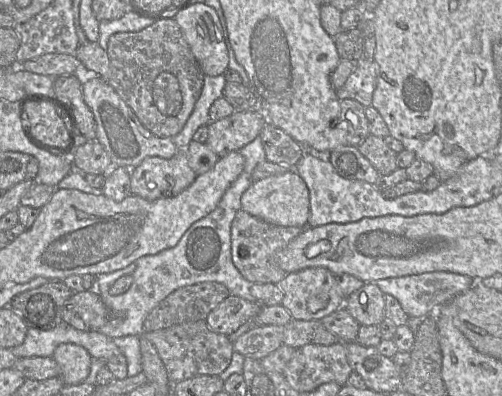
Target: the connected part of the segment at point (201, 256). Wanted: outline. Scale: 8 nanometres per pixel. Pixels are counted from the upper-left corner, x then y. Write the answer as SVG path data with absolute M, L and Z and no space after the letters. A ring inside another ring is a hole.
M257 136L252 142L245 145L239 152L244 157L244 170L242 174L229 186L220 200L218 206L207 216L193 223L182 236L178 244L170 249L163 250L154 255L145 255L137 259L129 266L112 273L99 274L95 276L97 281L97 293L111 313L110 320L99 329L99 332L112 338L113 342L120 348L126 357L128 376L134 376L142 372L142 355L140 349L140 335L144 332L144 321L147 315L169 294L178 288L195 285L202 282L218 282L225 285L231 295L241 297L254 302L256 299L250 293L252 283L247 281L233 264L231 255L231 226L236 213L241 209L241 196L253 183L252 172L255 167L266 160L262 139ZM124 275L133 275L133 282L127 292L112 296L110 289L117 279Z

